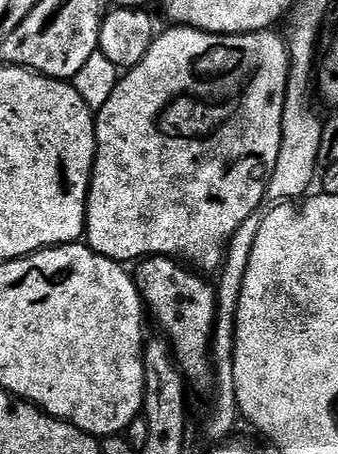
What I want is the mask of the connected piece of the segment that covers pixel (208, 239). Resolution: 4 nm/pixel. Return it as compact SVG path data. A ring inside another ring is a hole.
M170 27L167 33L159 32L157 36L155 36L153 43L148 47L148 55L144 55L144 59L140 59L140 63L136 63L136 67L125 70L125 72L119 76L118 86L115 87L115 90L112 91L112 95L109 96L108 103L105 103L102 109L97 110L94 123L96 155L94 156L94 174L90 176L90 194L86 200L86 231L84 234L85 244L90 246L90 250L94 253L99 253L101 257L107 257L119 263L127 263L126 261L137 263L147 257L159 256L169 257L171 259L178 258L183 262L189 263L191 266L199 265L199 267L194 266L199 270L214 268L214 270L217 270L219 266L223 264L230 239L234 236L234 232L241 227L244 223L244 219L248 219L253 213L257 213L263 208L266 200L266 188L270 185L272 171L276 171L276 159L280 155L284 95L286 94L286 84L288 83L290 60L288 59L285 40L283 40L279 34L277 37L276 34L277 32L274 31L267 31L264 33L205 33L199 29L191 29L189 27Z

